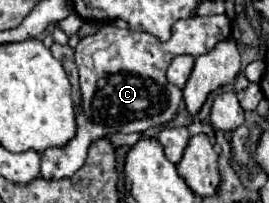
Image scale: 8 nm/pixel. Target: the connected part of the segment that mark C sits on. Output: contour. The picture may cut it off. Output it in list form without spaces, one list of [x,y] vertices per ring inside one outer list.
[[[193,16],[177,20],[169,40],[159,40],[149,32],[121,30],[105,24],[97,34],[83,38],[75,48],[79,66],[79,82],[83,94],[83,114],[77,114],[77,136],[65,148],[49,148],[41,156],[41,176],[45,180],[63,180],[73,176],[87,158],[87,148],[93,140],[117,132],[145,132],[151,126],[171,122],[183,102],[183,92],[167,82],[167,66],[179,54],[193,58],[207,54],[217,42],[231,36],[231,20],[221,16]]]

